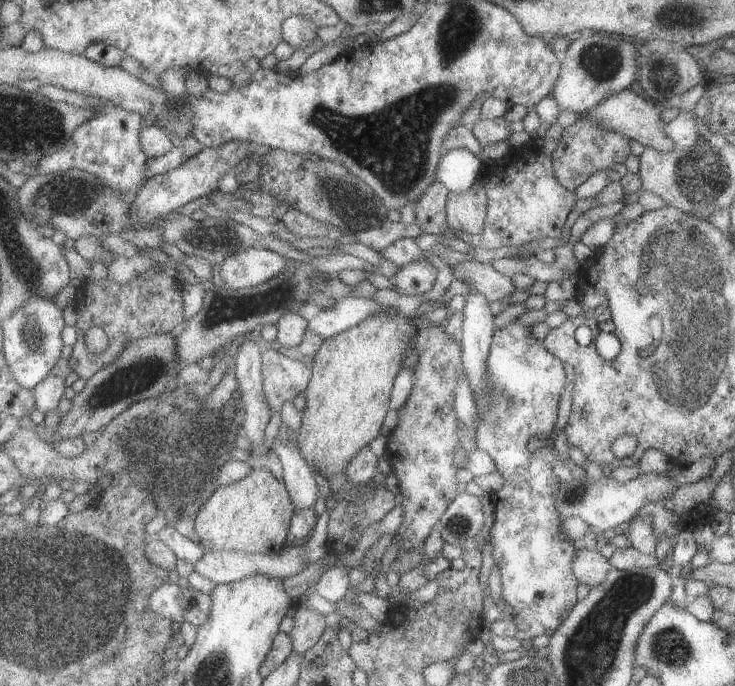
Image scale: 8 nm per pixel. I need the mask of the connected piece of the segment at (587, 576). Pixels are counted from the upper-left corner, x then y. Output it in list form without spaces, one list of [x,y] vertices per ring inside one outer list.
[[[582,543],[577,544],[572,570],[580,583],[596,588],[604,582],[612,569],[611,562],[603,557],[599,550],[588,550]]]

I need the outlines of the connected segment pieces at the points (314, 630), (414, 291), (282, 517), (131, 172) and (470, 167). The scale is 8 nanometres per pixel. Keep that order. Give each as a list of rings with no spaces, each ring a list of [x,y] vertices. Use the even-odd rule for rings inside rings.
[[[299,602],[300,609],[295,618],[295,627],[291,632],[294,638],[295,652],[306,654],[311,648],[314,648],[328,630],[326,614],[311,610],[307,604]]]
[[[426,258],[400,267],[400,270],[389,280],[394,289],[402,295],[422,296],[436,286],[438,268]]]
[[[268,467],[251,469],[248,476],[242,480],[217,487],[217,491],[210,499],[210,502],[205,504],[196,518],[196,532],[199,535],[198,542],[207,551],[234,549],[250,553],[280,553],[290,546],[288,536],[290,536],[293,527],[294,514],[296,514],[296,506],[294,505],[289,485],[285,480],[278,480]]]
[[[106,101],[105,103],[103,107],[99,107],[98,109],[92,106],[94,112],[98,112],[98,114],[76,130],[74,138],[68,142],[66,148],[62,148],[56,154],[45,156],[38,167],[44,175],[76,169],[86,170],[90,174],[96,174],[106,184],[110,184],[110,188],[113,190],[122,192],[122,194],[126,192],[126,194],[137,195],[142,189],[142,184],[154,176],[151,174],[152,170],[150,170],[151,158],[144,152],[142,139],[140,138],[140,134],[142,134],[142,130],[145,127],[145,116],[134,111],[126,110],[110,101]]]
[[[457,148],[447,151],[440,163],[438,178],[450,192],[468,192],[480,178],[484,168],[482,157],[472,150]]]

